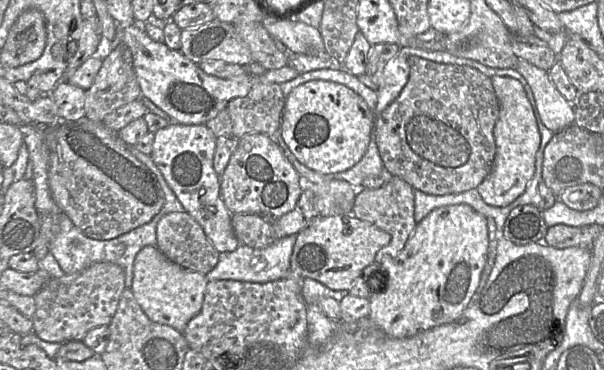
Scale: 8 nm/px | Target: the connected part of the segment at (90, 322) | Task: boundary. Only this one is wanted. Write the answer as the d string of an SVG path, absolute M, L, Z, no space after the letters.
M111 262L92 263L80 272L50 278L33 296L36 305L31 318L33 332L51 343L82 341L91 329L110 325L125 288L124 270Z

